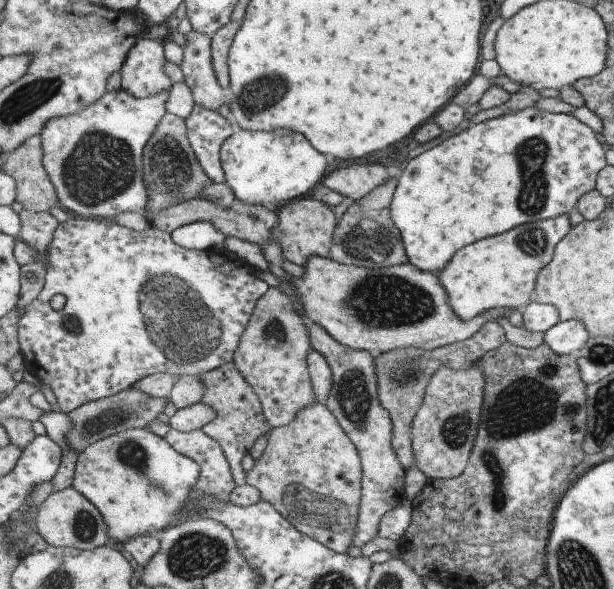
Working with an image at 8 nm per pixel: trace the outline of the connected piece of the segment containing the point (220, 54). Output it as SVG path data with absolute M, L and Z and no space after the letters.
M230 22L224 28L221 28L216 35L212 36L212 50L215 71L219 83L227 91L231 88L231 74L229 71L229 52L237 32L240 30L243 22Z

